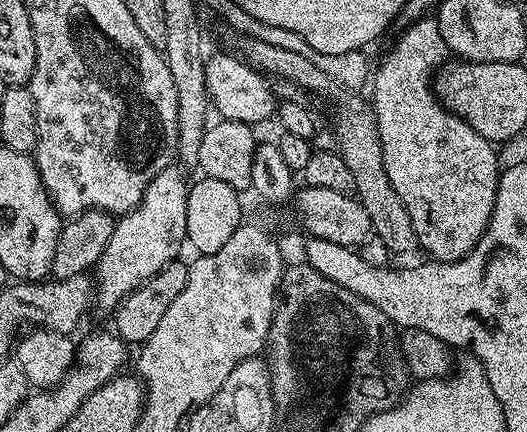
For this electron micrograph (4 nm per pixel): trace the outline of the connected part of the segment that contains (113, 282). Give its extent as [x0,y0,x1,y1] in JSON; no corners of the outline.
[93,165,188,312]

